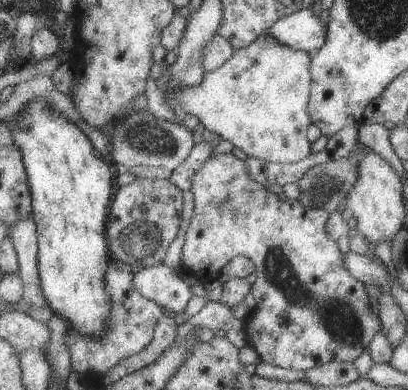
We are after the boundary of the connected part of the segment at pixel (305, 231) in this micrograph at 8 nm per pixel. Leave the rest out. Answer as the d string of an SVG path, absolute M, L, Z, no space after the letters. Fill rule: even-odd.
M234 153L211 154L201 165L201 168L192 177L191 191L194 195L194 210L185 234L185 242L181 253L181 271L194 275L200 281L212 281L221 275L223 267L235 257L249 257L257 267L256 281L252 284L251 292L256 296L258 305L256 311L246 321L249 343L257 349L264 362L278 367L290 368L307 372L309 369L324 365L331 360L339 362L355 362L369 347L375 335L383 329L381 317L373 310L373 301L367 290L367 285L362 283L354 274L345 267L345 253L340 251L338 243L326 229L331 213L326 209L312 209L302 205L298 199L288 198L285 201L278 199L278 194L268 191L265 185L258 183L250 174L245 161L238 159Z

